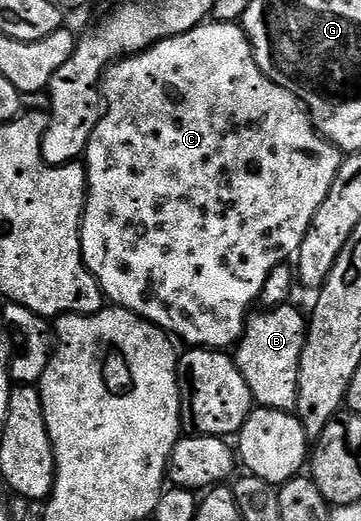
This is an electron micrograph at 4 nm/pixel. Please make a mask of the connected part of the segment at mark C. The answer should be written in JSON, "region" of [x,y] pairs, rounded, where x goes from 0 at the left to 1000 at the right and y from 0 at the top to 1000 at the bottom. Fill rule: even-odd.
{"region":[[[571,38],[535,58],[521,58],[496,69],[465,73],[449,81],[432,81],[427,88],[410,88],[385,104],[363,104],[355,111],[338,111],[335,117],[316,119],[291,138],[280,161],[280,179],[285,182],[285,217],[274,238],[263,246],[263,253],[252,253],[252,269],[241,276],[230,298],[235,344],[247,347],[247,361],[235,374],[235,411],[224,418],[224,482],[230,484],[238,514],[252,522],[252,530],[263,530],[263,537],[280,547],[280,562],[291,566],[310,585],[335,587],[343,595],[374,599],[391,610],[399,610],[404,618],[429,622],[471,645],[488,645],[493,651],[501,647],[515,656],[510,660],[515,666],[607,672],[615,676],[654,666],[657,658],[668,653],[668,643],[679,639],[679,620],[704,593],[704,589],[698,591],[701,583],[706,587],[704,576],[712,576],[729,560],[740,530],[748,530],[751,522],[773,512],[773,509],[798,505],[820,489],[823,480],[839,468],[839,461],[861,438],[861,422],[873,422],[873,407],[884,407],[884,392],[895,392],[895,384],[906,384],[906,369],[917,369],[917,353],[928,345],[928,338],[939,330],[950,309],[947,290],[936,288],[911,267],[889,261],[889,255],[884,255],[856,226],[845,205],[837,203],[834,196],[795,167],[762,161],[723,136],[701,106],[701,88],[690,81],[687,65],[679,63],[676,48],[651,42]],[[579,541],[626,541],[634,551],[626,553],[623,564],[634,572],[579,572]]]}

